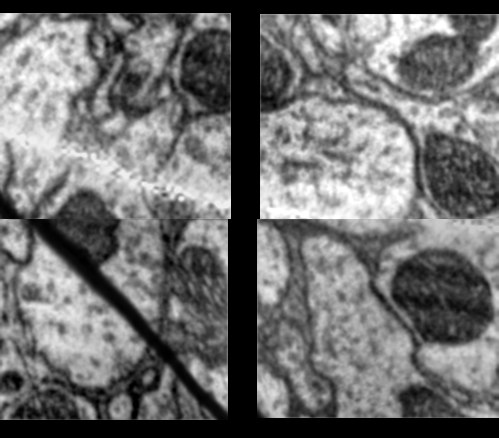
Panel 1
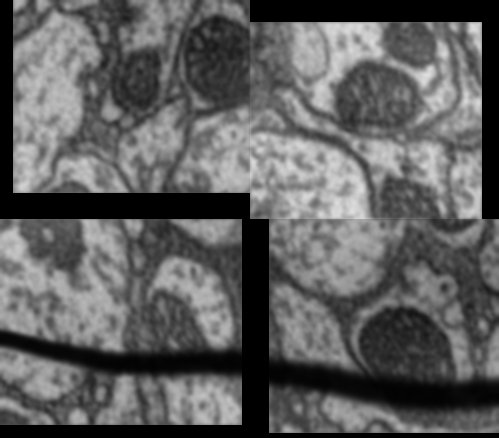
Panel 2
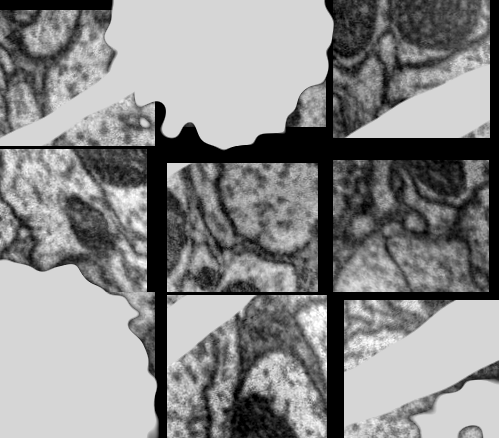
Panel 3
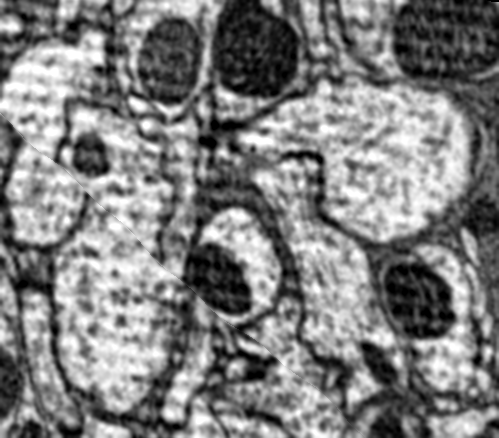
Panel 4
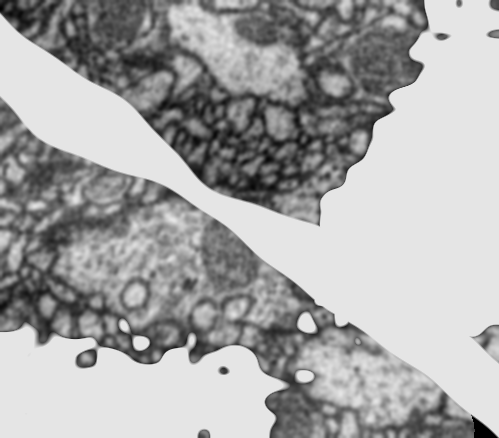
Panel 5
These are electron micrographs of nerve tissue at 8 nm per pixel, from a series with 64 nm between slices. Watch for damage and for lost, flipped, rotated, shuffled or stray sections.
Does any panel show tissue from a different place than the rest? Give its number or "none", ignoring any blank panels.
5

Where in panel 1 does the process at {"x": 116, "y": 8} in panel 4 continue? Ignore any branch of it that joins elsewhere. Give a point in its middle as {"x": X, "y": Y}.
{"x": 100, "y": 48}

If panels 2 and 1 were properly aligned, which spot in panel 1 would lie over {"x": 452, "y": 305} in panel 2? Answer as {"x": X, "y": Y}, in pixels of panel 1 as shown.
{"x": 489, "y": 249}

